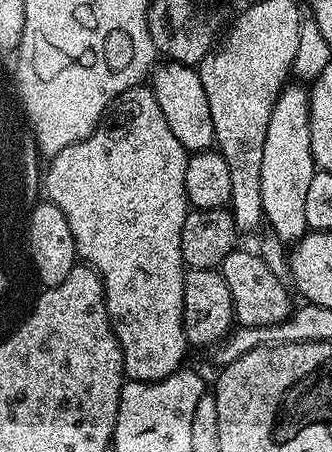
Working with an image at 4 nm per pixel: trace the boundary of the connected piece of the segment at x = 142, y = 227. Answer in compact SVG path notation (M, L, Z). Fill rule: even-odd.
M142 84L140 86L133 86L127 92L123 92L119 101L108 111L107 121L104 124L98 125L93 133L89 134L83 140L79 140L75 144L71 144L67 148L63 148L63 152L52 155L48 159L49 171L47 169L43 174L43 190L47 192L48 201L54 202L61 211L67 216L67 224L71 224L71 236L75 240L75 248L77 249L77 257L82 263L88 264L97 271L97 275L101 277L101 282L105 286L105 307L109 313L109 321L113 323L113 333L116 334L121 351L123 352L123 360L125 361L126 375L135 382L158 382L167 376L171 376L175 371L182 369L185 358L185 350L187 351L187 343L185 340L185 329L181 321L183 320L183 284L185 283L185 271L187 269L185 261L181 258L181 229L183 228L183 220L185 215L189 213L191 207L185 197L185 173L187 172L187 152L183 148L183 144L179 144L179 140L175 140L175 132L171 132L171 128L167 128L167 120L163 120L163 111L159 108L159 104L153 95L152 85Z

